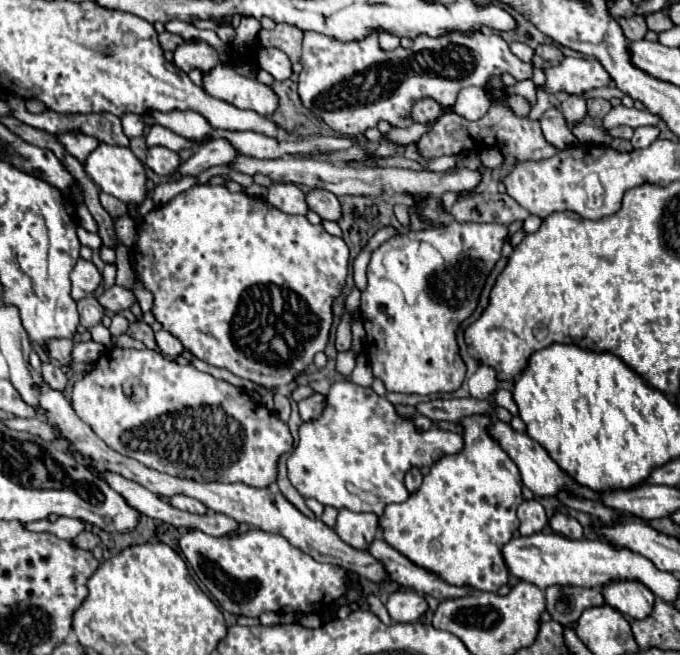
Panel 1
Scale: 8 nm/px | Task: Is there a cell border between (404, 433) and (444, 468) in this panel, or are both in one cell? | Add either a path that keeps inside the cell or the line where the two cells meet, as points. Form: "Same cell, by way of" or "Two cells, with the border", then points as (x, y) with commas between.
Two cells, with the border (429, 467), (432, 467), (439, 457), (444, 457), (452, 454), (459, 454), (460, 452), (462, 452), (465, 444), (462, 435)

